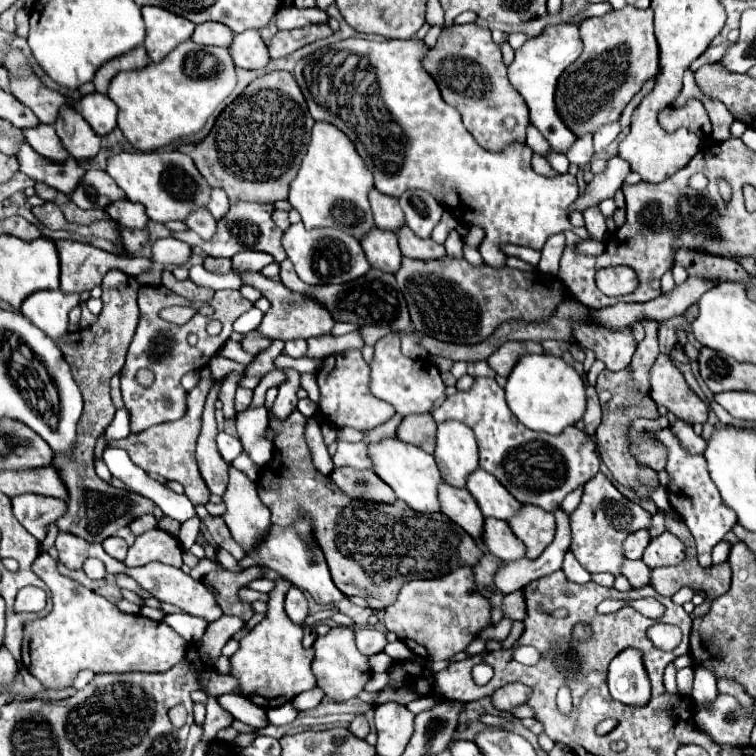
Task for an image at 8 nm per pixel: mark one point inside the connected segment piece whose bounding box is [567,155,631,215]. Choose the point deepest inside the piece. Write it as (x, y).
(603, 186)

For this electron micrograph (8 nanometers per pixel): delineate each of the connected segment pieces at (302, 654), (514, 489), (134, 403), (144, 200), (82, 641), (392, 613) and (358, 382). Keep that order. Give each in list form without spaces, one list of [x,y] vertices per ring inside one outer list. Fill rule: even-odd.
[[[275,581],[275,589],[269,593],[269,611],[265,619],[253,627],[239,643],[237,653],[229,659],[231,661],[231,673],[239,681],[239,695],[249,697],[259,707],[271,709],[277,705],[283,705],[297,697],[303,691],[309,691],[315,687],[315,675],[311,671],[313,661],[313,649],[303,649],[303,627],[291,623],[291,619],[285,615],[283,599],[289,589],[289,581]]]
[[[477,377],[471,389],[457,391],[453,397],[447,397],[437,409],[433,409],[431,415],[437,423],[445,419],[459,419],[469,425],[477,437],[479,467],[495,475],[499,483],[521,503],[555,511],[567,493],[599,473],[599,453],[595,443],[589,441],[583,431],[567,427],[559,435],[549,435],[527,429],[511,413],[505,403],[505,391],[491,377]]]
[[[163,285],[141,287],[139,295],[137,295],[137,301],[139,301],[141,317],[139,317],[139,325],[137,325],[137,331],[133,335],[133,341],[129,345],[129,351],[127,351],[127,361],[125,361],[123,369],[121,369],[121,393],[123,393],[123,401],[125,401],[125,407],[129,411],[129,417],[131,417],[131,433],[141,433],[141,431],[145,431],[151,425],[165,423],[165,421],[175,421],[175,419],[179,419],[179,417],[185,415],[185,411],[187,411],[185,395],[187,393],[181,387],[181,377],[187,371],[203,369],[209,363],[209,359],[229,339],[233,321],[237,317],[241,317],[245,311],[251,309],[251,303],[239,291],[221,289],[221,291],[215,291],[213,299],[209,301],[209,305],[215,307],[215,313],[211,317],[205,317],[205,315],[201,315],[197,311],[195,317],[189,323],[185,323],[185,325],[173,325],[173,323],[167,323],[167,321],[163,321],[159,317],[161,309],[171,307],[171,305],[193,305],[193,307],[199,309],[201,305],[199,303],[191,303],[191,301],[187,301],[187,299],[171,293]],[[211,319],[217,319],[217,321],[223,323],[223,331],[219,333],[219,337],[211,337],[205,331],[205,325]],[[189,333],[195,333],[199,337],[199,343],[195,347],[191,347],[187,343],[187,335]],[[141,367],[149,367],[155,373],[155,383],[153,383],[151,389],[143,389],[135,381],[135,373]]]
[[[121,151],[107,159],[105,171],[125,191],[125,197],[129,201],[145,205],[147,217],[157,223],[171,221],[171,219],[183,221],[183,217],[187,217],[187,213],[195,211],[197,207],[207,205],[207,197],[211,191],[211,187],[203,181],[199,171],[195,171],[191,157],[187,157],[179,151],[171,151],[171,153],[167,153],[167,151],[163,151],[163,153]]]
[[[47,553],[37,557],[33,571],[51,589],[53,609],[49,615],[29,621],[23,627],[23,665],[47,689],[67,689],[81,669],[91,669],[95,673],[163,673],[183,661],[189,643],[167,623],[157,623],[143,615],[121,613],[99,593],[63,577],[57,571],[55,559]]]
[[[457,567],[449,575],[437,579],[415,579],[401,587],[397,605],[385,609],[385,627],[395,633],[415,655],[427,661],[447,661],[475,639],[475,635],[491,625],[487,601],[475,589],[471,567]]]
[[[347,349],[323,359],[317,371],[317,385],[321,391],[319,409],[335,427],[355,427],[369,431],[395,415],[395,409],[385,401],[379,401],[369,391],[369,365],[363,361],[361,351]]]

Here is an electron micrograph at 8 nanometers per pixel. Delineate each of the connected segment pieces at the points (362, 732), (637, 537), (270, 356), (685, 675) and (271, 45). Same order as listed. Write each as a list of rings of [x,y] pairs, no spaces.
[[[357,715],[355,719],[353,719],[353,723],[349,725],[349,729],[357,735],[357,737],[367,737],[367,733],[369,733],[369,725],[367,725],[367,719],[363,717],[363,715]]]
[[[641,529],[641,531],[635,531],[631,533],[625,541],[623,541],[623,555],[627,559],[641,559],[645,547],[649,545],[651,537],[649,537],[649,531],[647,529]]]
[[[273,341],[269,349],[265,349],[263,353],[259,353],[259,355],[247,365],[245,375],[247,375],[247,377],[251,377],[251,375],[259,375],[259,377],[263,377],[265,373],[273,371],[273,359],[275,359],[277,355],[283,353],[283,347],[285,347],[283,341]]]
[[[683,667],[677,671],[677,689],[679,693],[691,693],[693,687],[693,669],[691,667]]]
[[[315,23],[315,25],[291,29],[291,31],[277,31],[277,35],[267,43],[267,49],[271,59],[279,59],[293,53],[295,49],[303,45],[325,39],[329,35],[333,35],[333,29],[329,27],[329,23]]]

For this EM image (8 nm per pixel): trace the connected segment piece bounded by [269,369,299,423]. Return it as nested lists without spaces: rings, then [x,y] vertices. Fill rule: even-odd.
[[[287,369],[285,373],[287,373],[289,379],[283,385],[279,385],[279,395],[277,395],[273,407],[269,409],[269,423],[273,419],[283,421],[283,419],[287,419],[297,409],[297,401],[299,399],[297,399],[295,393],[299,389],[299,373],[293,371],[293,369]]]

